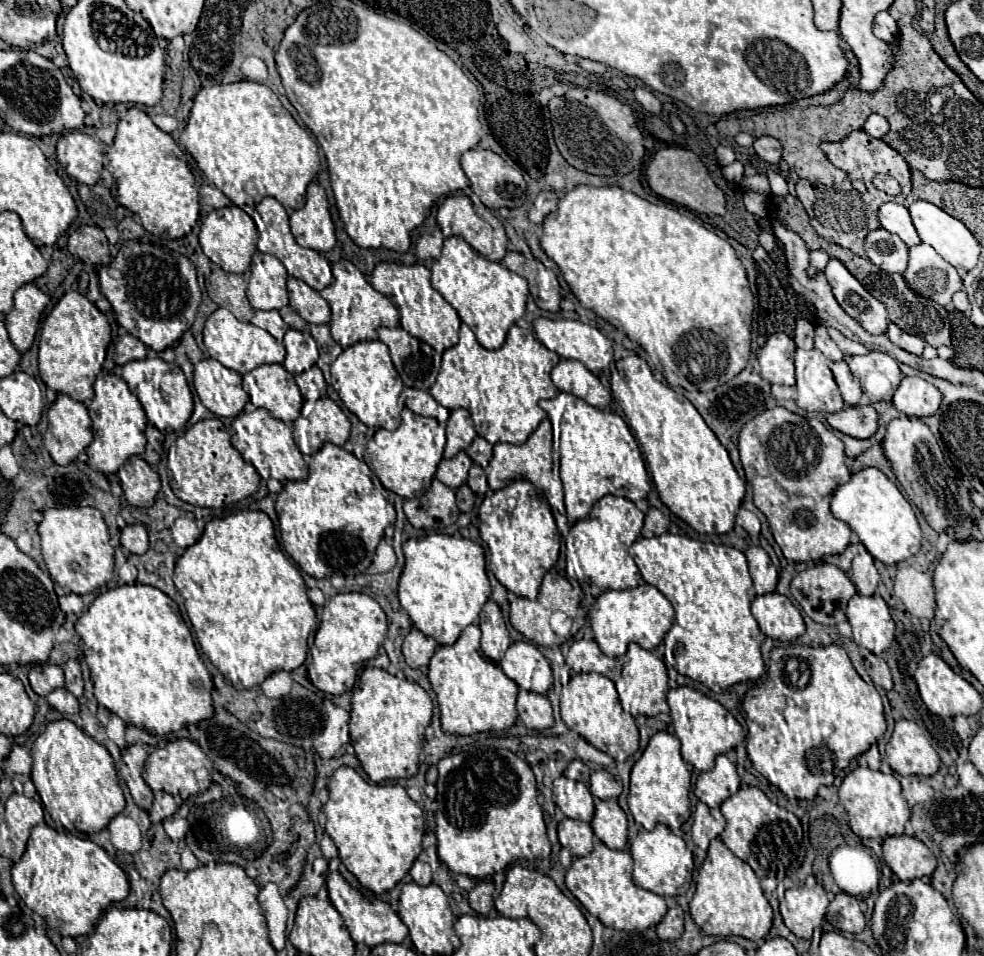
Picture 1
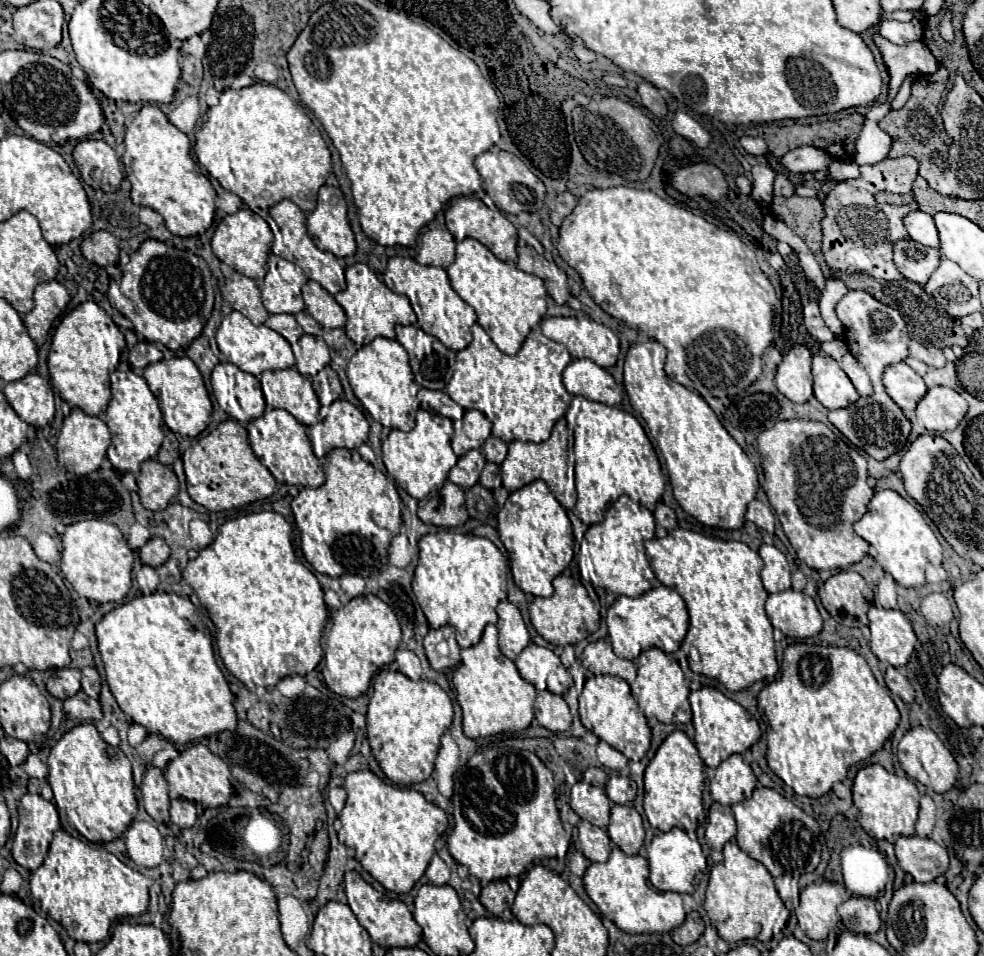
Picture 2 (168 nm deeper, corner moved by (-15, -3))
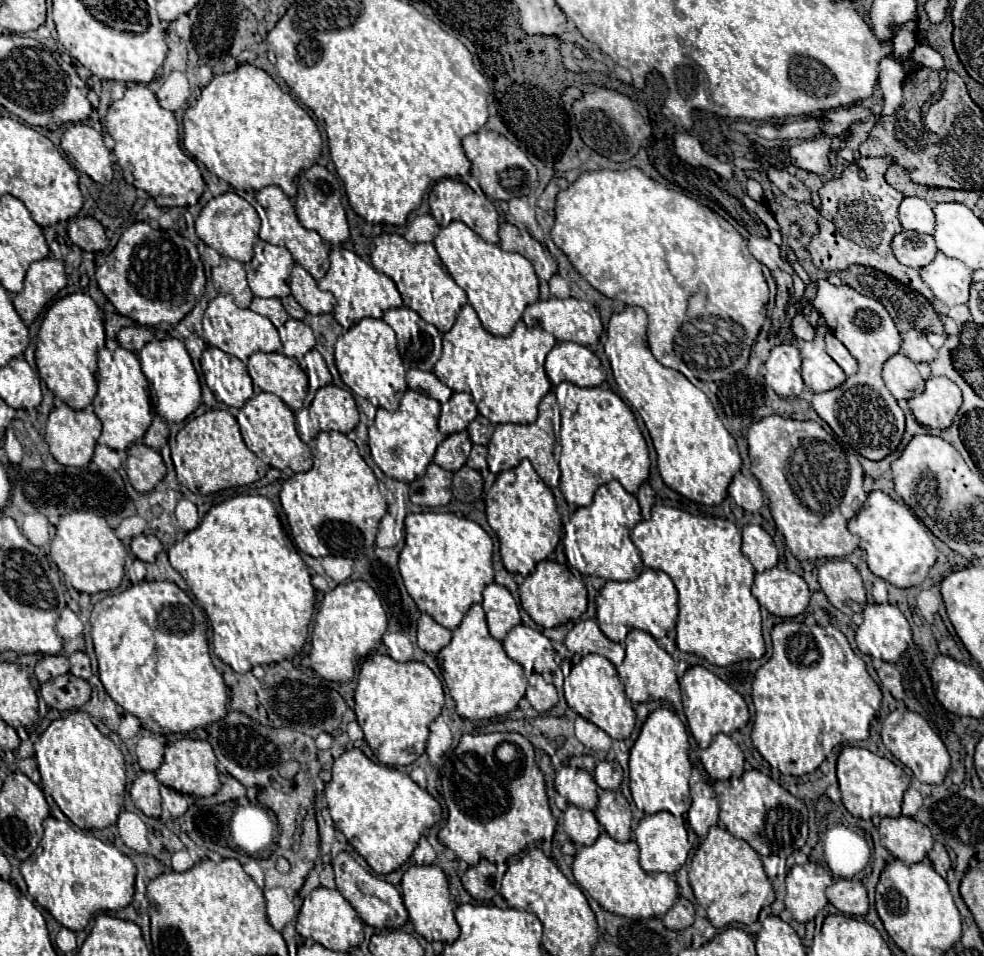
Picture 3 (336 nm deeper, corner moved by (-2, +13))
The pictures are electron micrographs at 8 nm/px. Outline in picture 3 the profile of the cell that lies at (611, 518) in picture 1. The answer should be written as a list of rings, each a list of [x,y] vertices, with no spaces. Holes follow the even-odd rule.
[[[617,480],[599,486],[593,504],[579,508],[564,524],[563,545],[568,565],[583,575],[599,576],[603,580],[635,580],[643,572],[639,550],[629,538],[637,522],[641,522],[641,510],[633,494]]]

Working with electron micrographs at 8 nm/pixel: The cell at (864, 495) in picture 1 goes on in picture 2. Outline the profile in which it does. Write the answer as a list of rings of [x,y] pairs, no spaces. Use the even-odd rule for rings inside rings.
[[[878,490],[868,502],[866,514],[854,522],[854,532],[860,534],[868,544],[872,544],[878,552],[876,560],[882,564],[884,572],[892,574],[892,578],[906,588],[922,586],[926,582],[924,570],[926,564],[942,562],[942,546],[936,534],[926,524],[922,512],[912,506],[906,498],[902,498],[896,490]]]

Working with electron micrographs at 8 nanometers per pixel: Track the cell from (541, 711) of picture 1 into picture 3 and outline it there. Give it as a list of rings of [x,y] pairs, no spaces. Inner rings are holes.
[[[533,674],[529,678],[529,688],[525,698],[537,712],[547,712],[557,704],[557,690],[553,684],[545,682],[541,674]]]

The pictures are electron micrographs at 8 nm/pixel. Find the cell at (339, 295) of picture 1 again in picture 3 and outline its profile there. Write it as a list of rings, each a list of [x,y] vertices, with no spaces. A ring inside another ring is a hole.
[[[333,248],[329,254],[331,266],[327,270],[327,274],[317,282],[321,290],[333,292],[337,304],[335,304],[335,320],[347,330],[353,324],[357,324],[361,318],[381,318],[383,312],[387,308],[397,308],[401,306],[401,296],[399,290],[395,286],[395,282],[385,276],[379,274],[371,264],[363,262],[355,252],[347,250],[347,248]]]

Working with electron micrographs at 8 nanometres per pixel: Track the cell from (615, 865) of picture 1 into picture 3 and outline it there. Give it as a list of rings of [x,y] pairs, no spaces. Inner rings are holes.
[[[607,832],[591,844],[583,846],[573,862],[573,876],[581,888],[585,888],[607,912],[627,918],[651,918],[663,916],[677,900],[677,884],[669,874],[647,874],[639,866],[639,848],[633,840],[617,842]]]

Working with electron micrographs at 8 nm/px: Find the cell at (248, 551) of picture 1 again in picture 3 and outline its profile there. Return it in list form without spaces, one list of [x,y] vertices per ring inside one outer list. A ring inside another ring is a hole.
[[[235,496],[215,504],[195,530],[175,542],[169,550],[169,562],[207,612],[213,626],[213,652],[235,672],[249,672],[253,666],[293,660],[301,652],[315,608],[315,588],[297,550],[288,548],[287,535],[269,498]]]

